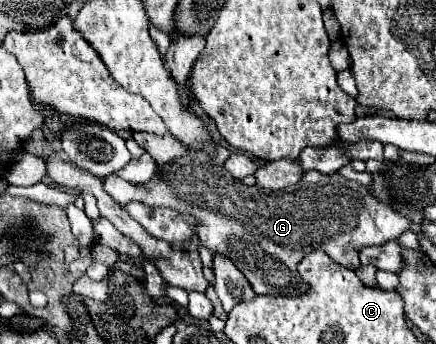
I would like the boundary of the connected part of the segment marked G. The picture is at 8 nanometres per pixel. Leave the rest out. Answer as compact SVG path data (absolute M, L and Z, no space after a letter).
M180 157L154 173L148 185L134 185L118 175L108 175L102 187L120 205L142 201L170 207L200 219L198 239L214 253L222 253L246 275L258 295L304 295L310 285L300 279L296 265L314 249L324 249L338 265L358 269L358 249L398 239L410 229L410 221L390 211L364 185L344 179L340 173L322 175L308 171L286 191L258 191L234 179L224 167L202 163L200 157Z

